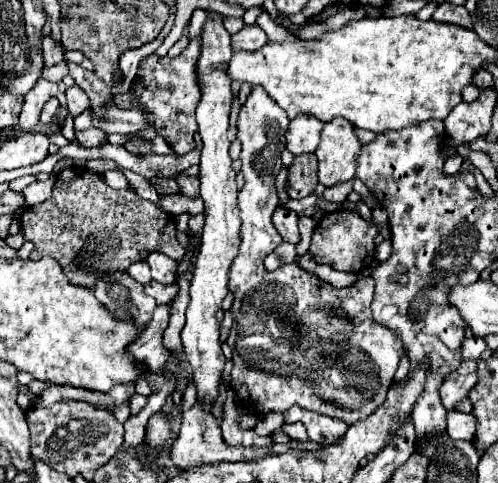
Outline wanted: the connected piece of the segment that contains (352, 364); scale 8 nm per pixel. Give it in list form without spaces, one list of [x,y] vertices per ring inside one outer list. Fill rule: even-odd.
[[[253,88],[251,94],[247,96],[245,104],[239,108],[239,118],[237,118],[237,140],[241,142],[241,162],[243,162],[243,176],[245,176],[245,186],[239,192],[239,210],[241,210],[241,248],[239,256],[235,258],[231,272],[229,272],[229,290],[235,294],[235,302],[231,306],[233,312],[233,328],[231,328],[231,342],[227,342],[233,350],[233,370],[231,370],[231,384],[237,394],[237,402],[247,408],[253,414],[265,414],[269,410],[285,412],[293,404],[339,418],[347,424],[355,424],[357,420],[363,420],[383,404],[387,398],[387,392],[393,384],[395,370],[399,368],[399,360],[403,354],[403,344],[399,344],[397,336],[381,326],[375,324],[371,316],[371,300],[373,300],[373,288],[375,282],[373,278],[359,278],[349,290],[341,292],[341,308],[335,310],[337,314],[337,326],[331,326],[329,332],[319,332],[311,334],[307,332],[305,324],[301,322],[305,310],[315,308],[317,304],[321,306],[321,288],[325,286],[323,280],[319,280],[315,274],[301,270],[295,262],[285,264],[269,274],[269,270],[263,266],[263,260],[277,244],[283,242],[283,238],[277,234],[277,228],[273,226],[273,212],[279,206],[279,194],[275,186],[275,178],[279,170],[283,168],[281,162],[281,152],[285,150],[285,132],[287,132],[289,116],[283,112],[283,108],[275,106],[275,100],[263,92],[263,88]],[[349,298],[361,298],[361,310],[357,310],[355,302]],[[291,324],[301,324],[297,326],[299,330],[291,330]]]

